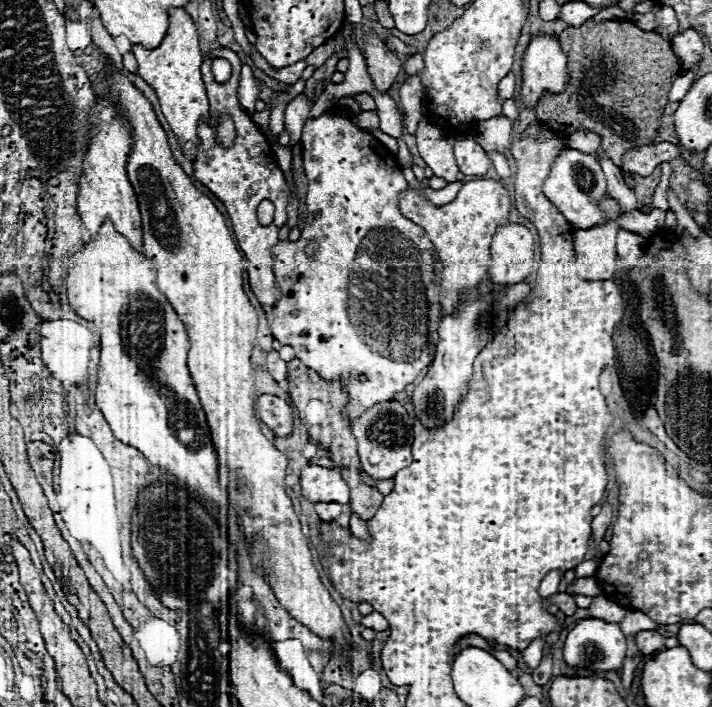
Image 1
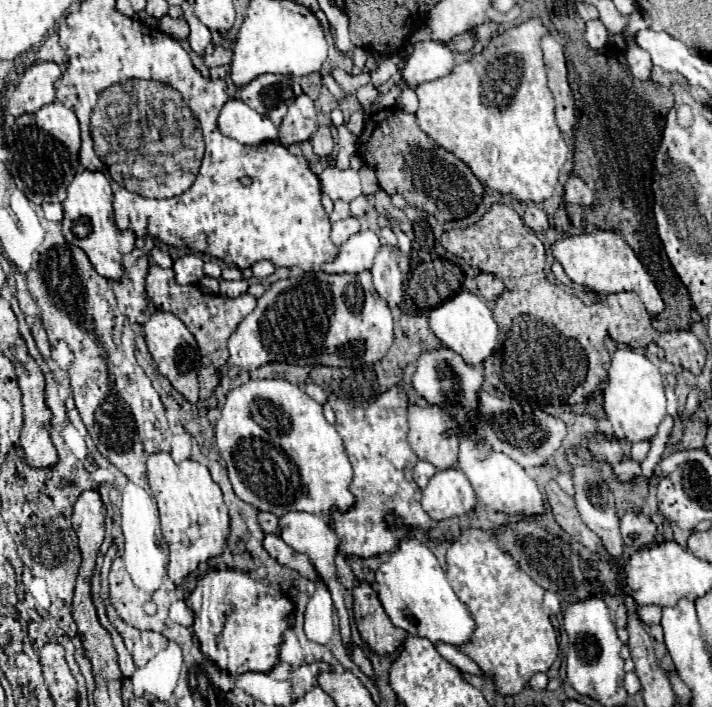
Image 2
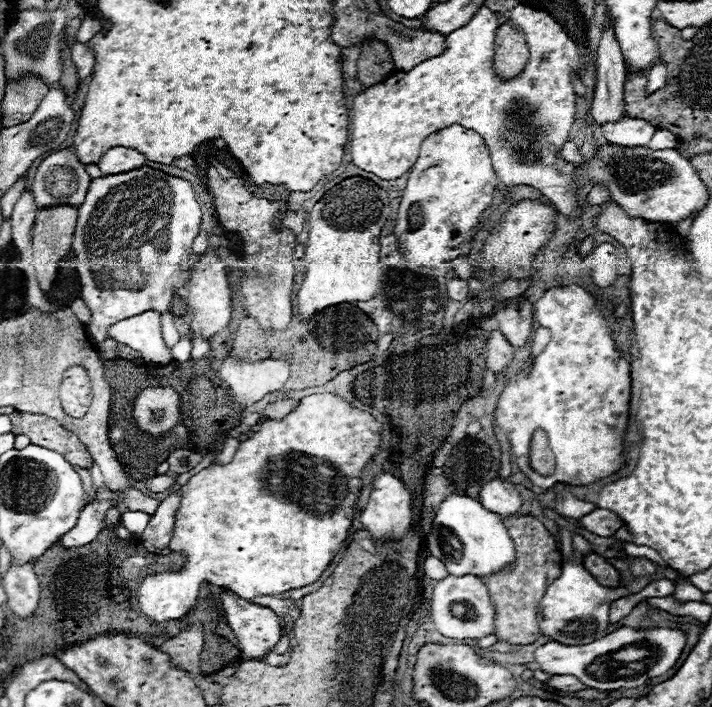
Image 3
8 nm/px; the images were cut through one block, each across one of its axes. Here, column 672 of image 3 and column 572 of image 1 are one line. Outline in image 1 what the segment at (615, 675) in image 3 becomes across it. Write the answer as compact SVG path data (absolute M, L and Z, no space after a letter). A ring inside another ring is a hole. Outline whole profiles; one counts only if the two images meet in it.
M588 618L588 620L582 620L580 624L576 624L564 642L566 664L588 668L592 672L616 670L622 666L624 658L626 658L626 638L620 630L620 624L604 622L598 618Z

